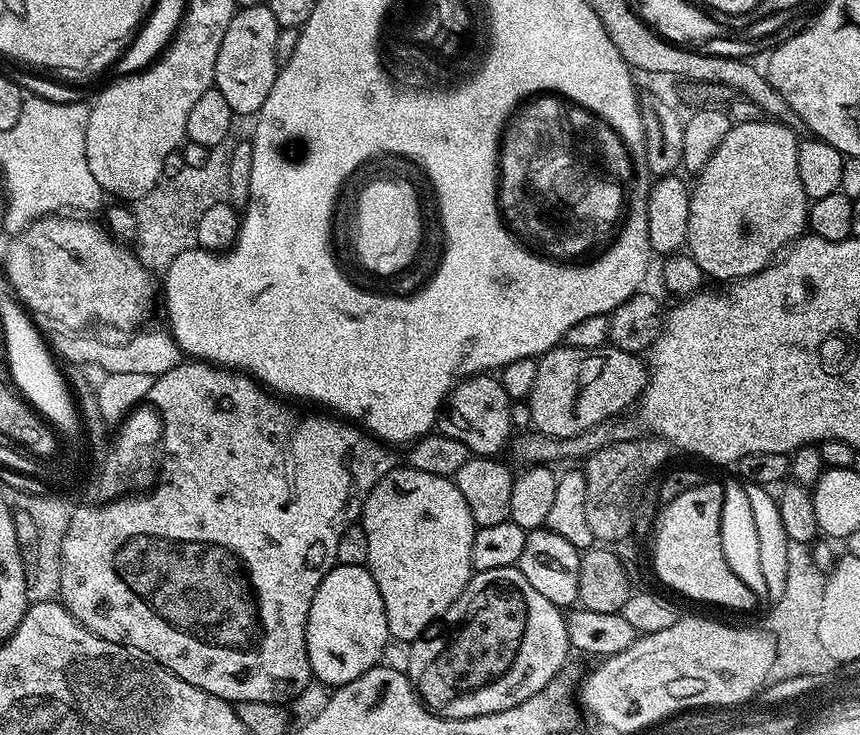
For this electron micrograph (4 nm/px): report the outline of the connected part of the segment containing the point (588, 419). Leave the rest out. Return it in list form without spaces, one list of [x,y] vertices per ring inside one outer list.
[[[557,346],[538,360],[538,374],[534,374],[534,386],[526,401],[531,427],[541,436],[573,439],[599,423],[627,413],[631,409],[628,407],[639,401],[646,385],[648,369],[635,352],[611,346],[592,349]]]

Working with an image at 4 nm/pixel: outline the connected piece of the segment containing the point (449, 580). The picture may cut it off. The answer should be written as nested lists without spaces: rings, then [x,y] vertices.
[[[397,466],[381,476],[374,490],[370,490],[364,503],[362,525],[369,550],[366,567],[374,582],[378,582],[378,594],[382,594],[386,606],[389,637],[393,641],[417,640],[431,624],[439,621],[474,575],[472,543],[477,527],[470,506],[466,506],[466,498],[462,498],[455,479],[426,474],[411,466]]]

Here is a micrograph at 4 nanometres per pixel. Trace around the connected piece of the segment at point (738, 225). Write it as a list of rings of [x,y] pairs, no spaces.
[[[762,118],[758,122],[742,122],[741,124],[732,124],[724,141],[716,147],[710,162],[695,177],[696,185],[693,183],[690,188],[690,210],[688,218],[688,243],[686,251],[689,256],[698,262],[700,269],[704,271],[705,277],[712,276],[716,282],[731,282],[734,280],[744,280],[748,276],[753,276],[755,272],[769,267],[773,263],[776,251],[787,249],[789,245],[805,235],[808,222],[808,205],[810,203],[806,190],[802,190],[802,178],[798,178],[798,138],[789,128],[778,123],[777,120]]]

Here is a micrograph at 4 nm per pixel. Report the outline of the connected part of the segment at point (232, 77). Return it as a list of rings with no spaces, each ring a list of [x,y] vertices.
[[[267,3],[240,8],[226,29],[222,47],[218,50],[214,87],[230,102],[230,110],[237,116],[256,116],[266,102],[276,81],[276,43],[280,27],[274,22]]]

